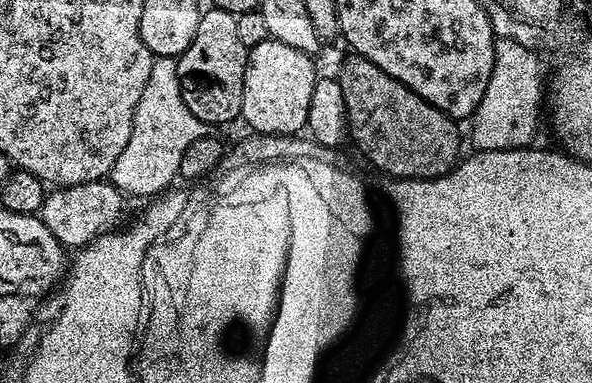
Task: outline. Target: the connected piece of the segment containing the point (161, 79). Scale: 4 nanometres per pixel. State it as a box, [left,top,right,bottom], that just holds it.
[110,55,209,197]

